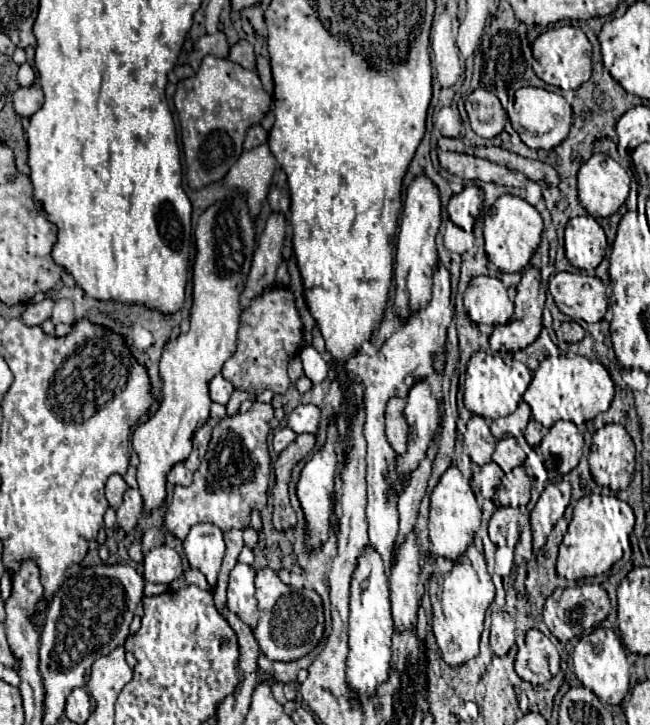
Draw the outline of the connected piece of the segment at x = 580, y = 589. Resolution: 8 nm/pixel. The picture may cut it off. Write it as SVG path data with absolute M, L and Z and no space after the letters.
M577 584L569 588L555 588L553 594L545 600L543 608L543 622L551 630L551 634L557 636L561 644L581 638L589 634L593 628L597 628L609 614L609 596L601 584Z

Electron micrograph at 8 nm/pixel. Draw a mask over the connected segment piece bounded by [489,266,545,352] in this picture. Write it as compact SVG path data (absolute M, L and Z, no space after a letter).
M529 266L517 286L515 312L511 320L497 325L489 338L493 351L501 349L515 352L533 344L543 328L541 314L545 308L545 290L541 286L541 272L535 266Z

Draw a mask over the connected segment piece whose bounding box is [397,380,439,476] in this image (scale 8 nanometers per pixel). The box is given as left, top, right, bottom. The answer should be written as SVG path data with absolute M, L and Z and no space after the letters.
M419 380L419 384L411 386L405 406L405 418L409 422L409 446L407 454L397 458L397 468L405 476L417 468L417 464L425 458L427 446L437 432L439 412L437 400L431 394L431 384L427 380Z

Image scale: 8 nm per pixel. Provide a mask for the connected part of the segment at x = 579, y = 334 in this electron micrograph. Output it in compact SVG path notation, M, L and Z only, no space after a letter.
M564 322L557 330L556 336L559 342L577 343L583 340L585 330L577 322Z

